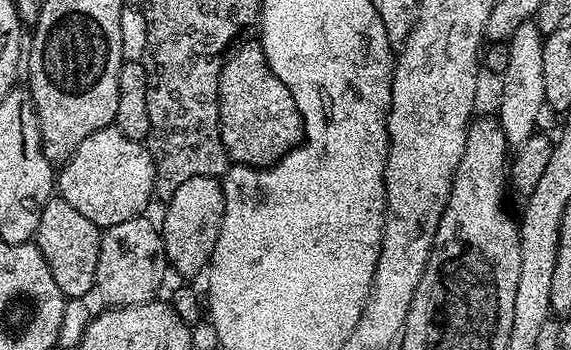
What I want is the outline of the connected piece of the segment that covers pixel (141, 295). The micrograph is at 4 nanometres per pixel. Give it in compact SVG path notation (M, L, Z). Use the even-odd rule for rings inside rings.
M138 217L131 221L119 221L119 225L111 225L104 228L99 241L99 265L97 266L97 282L95 284L96 294L101 294L106 299L106 304L114 307L126 307L127 305L139 305L140 303L151 303L158 298L157 290L165 283L165 269L167 271L167 262L164 251L164 241L161 239L161 233L156 222L152 223L149 217Z

